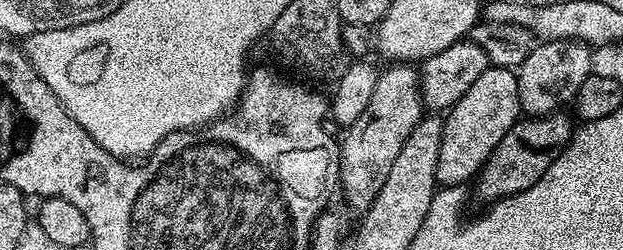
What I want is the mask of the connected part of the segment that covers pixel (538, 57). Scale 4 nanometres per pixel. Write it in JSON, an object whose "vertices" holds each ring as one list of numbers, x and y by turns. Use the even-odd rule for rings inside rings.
{"vertices":[[539,41,516,70,522,114,545,116,561,111,565,107,562,106,565,102,573,103,584,80,592,73,590,53,592,53,591,47,583,42]]}

